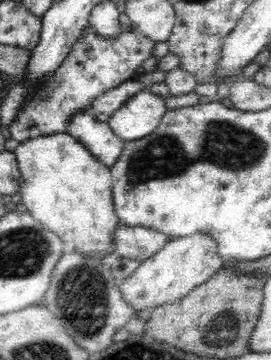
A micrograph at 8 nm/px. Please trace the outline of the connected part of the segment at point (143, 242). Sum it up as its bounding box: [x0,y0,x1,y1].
[113,226,171,262]

